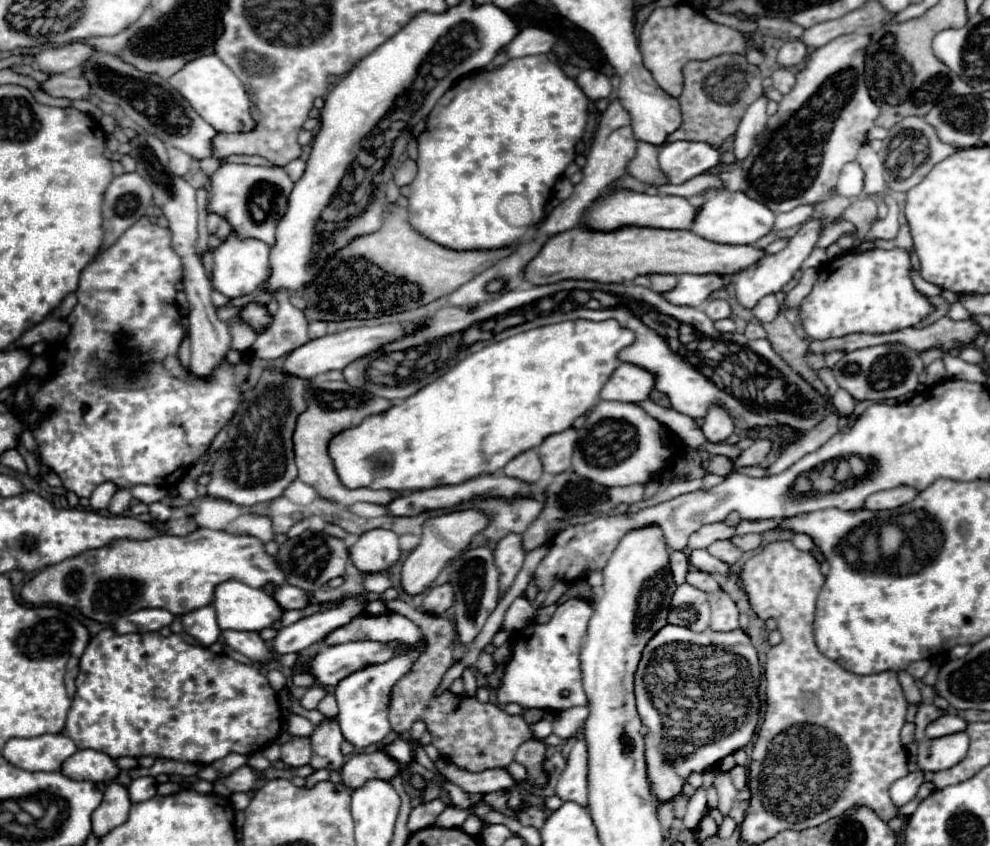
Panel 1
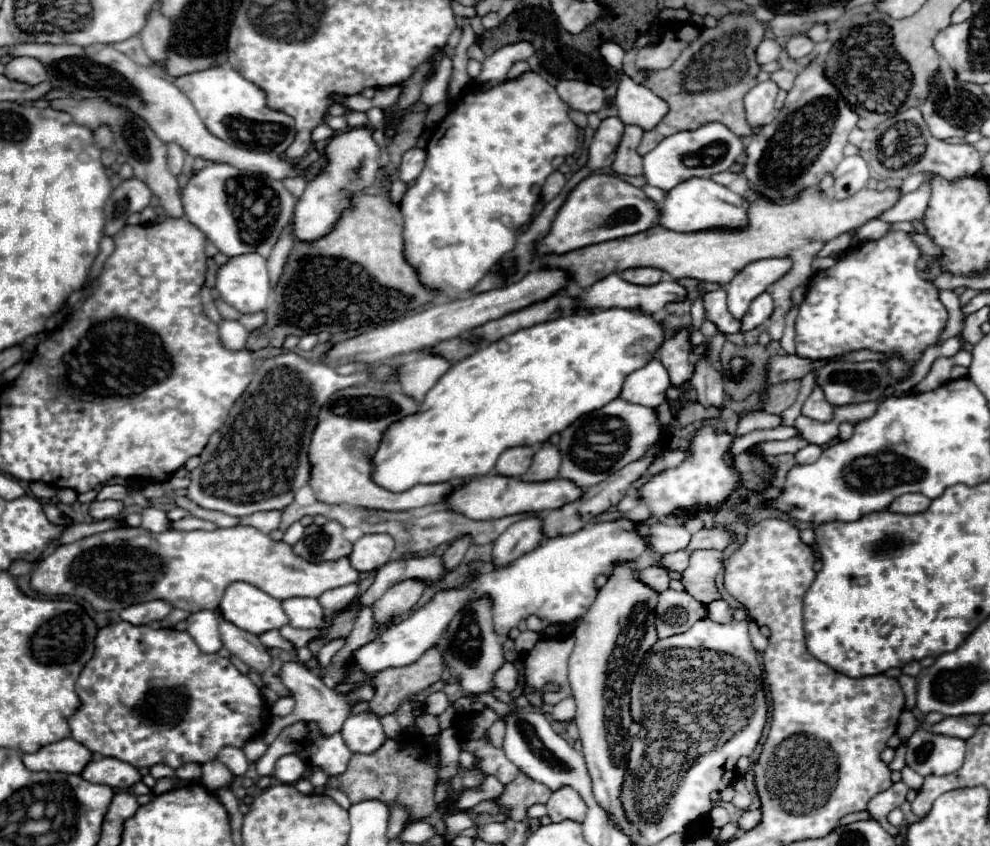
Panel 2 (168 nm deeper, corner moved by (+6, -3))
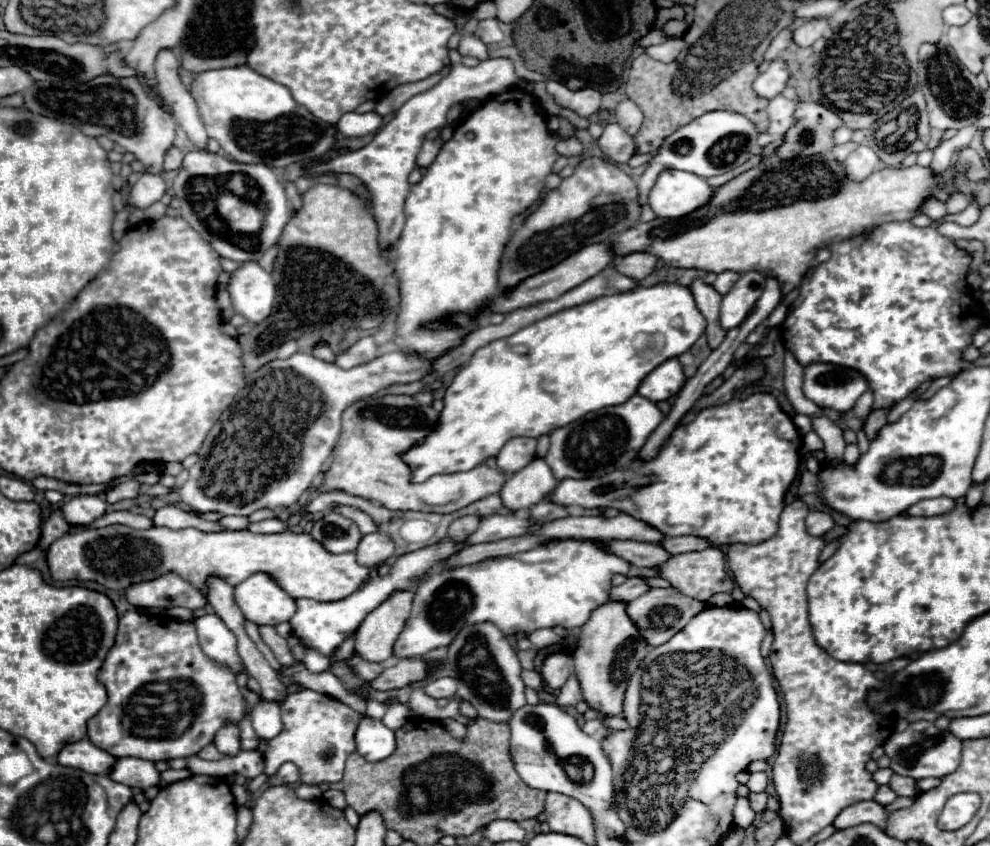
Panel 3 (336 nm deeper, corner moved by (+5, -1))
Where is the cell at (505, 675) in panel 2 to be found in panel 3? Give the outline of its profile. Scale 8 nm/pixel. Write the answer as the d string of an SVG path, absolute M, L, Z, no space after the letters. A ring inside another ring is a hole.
M524 671L524 673L522 673L522 679L524 679L524 683L526 683L530 689L534 689L534 691L544 689L544 681L542 681L542 677L540 677L538 671Z

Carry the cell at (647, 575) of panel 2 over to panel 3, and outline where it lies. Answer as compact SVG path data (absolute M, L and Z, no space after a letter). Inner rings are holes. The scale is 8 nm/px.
M630 577L626 579L626 583L612 587L610 589L610 597L608 601L618 601L618 603L630 603L632 599L640 597L642 593L646 593L650 587L644 583L642 577Z

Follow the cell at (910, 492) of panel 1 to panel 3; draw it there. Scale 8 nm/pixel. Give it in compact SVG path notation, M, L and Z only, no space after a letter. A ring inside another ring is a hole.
M938 497L938 499L926 499L908 509L910 515L920 515L920 517L932 517L932 515L944 515L948 511L956 509L956 501L948 497Z

